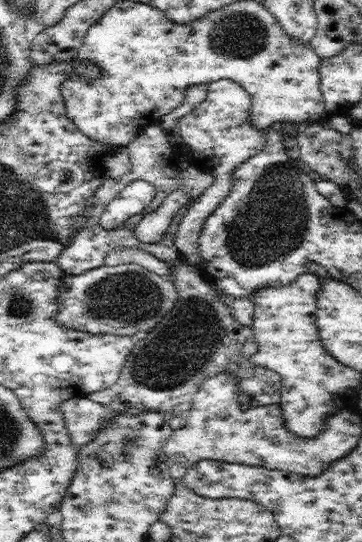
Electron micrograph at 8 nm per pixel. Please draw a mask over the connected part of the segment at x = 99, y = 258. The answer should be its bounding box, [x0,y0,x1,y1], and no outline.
[56,124,282,430]

